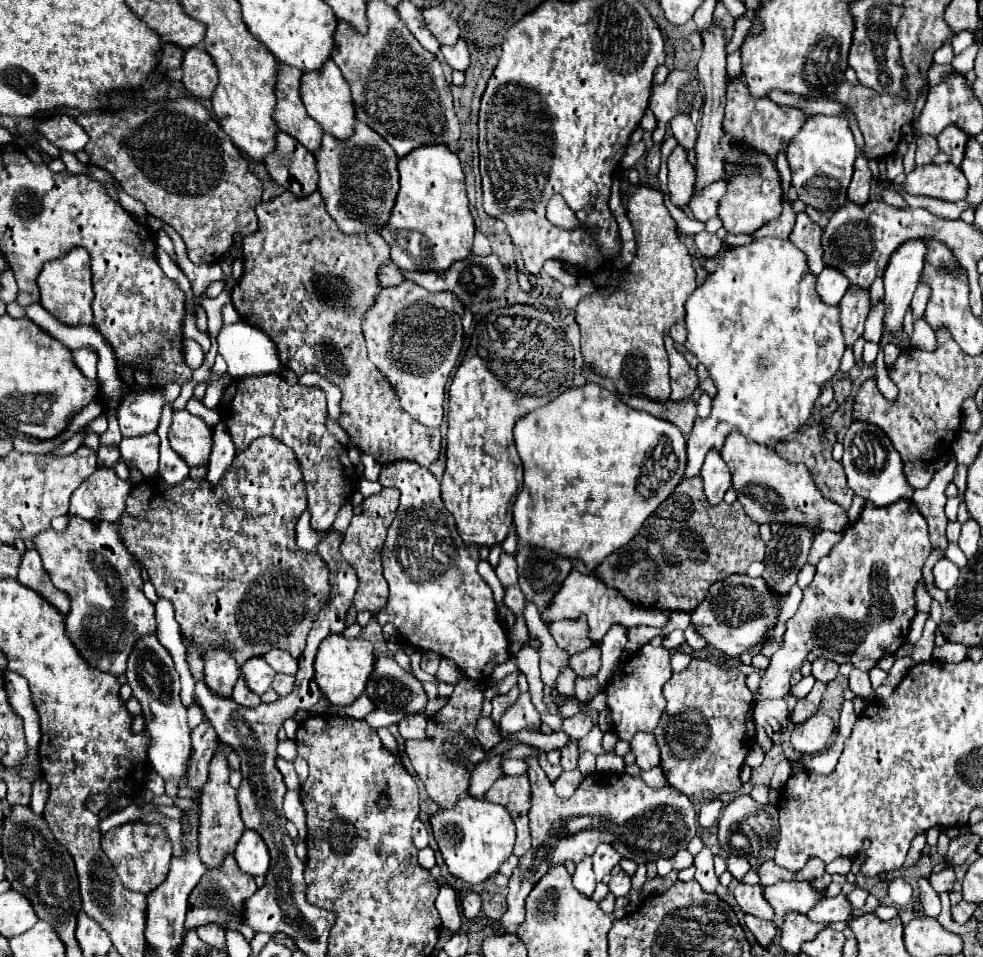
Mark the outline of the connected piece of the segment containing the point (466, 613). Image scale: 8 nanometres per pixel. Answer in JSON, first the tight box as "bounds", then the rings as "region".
{"bounds":[377,462,509,682],"region":[[[393,462],[381,468],[379,482],[383,486],[395,486],[401,492],[401,504],[393,518],[387,540],[383,544],[383,576],[389,584],[389,598],[383,610],[377,612],[377,622],[391,622],[399,634],[419,650],[433,650],[443,658],[453,660],[467,678],[485,682],[497,664],[509,658],[507,630],[495,616],[495,600],[489,584],[477,574],[479,546],[465,544],[455,530],[455,520],[443,506],[437,478],[417,462]]]}

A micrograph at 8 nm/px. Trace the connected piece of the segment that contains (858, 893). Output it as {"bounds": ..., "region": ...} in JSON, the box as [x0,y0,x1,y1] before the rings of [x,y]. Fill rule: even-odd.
{"bounds":[846,888,869,909],"region":[[[857,888],[850,894],[848,894],[846,897],[853,909],[860,909],[861,907],[864,906],[868,895],[869,895],[868,892]]]}

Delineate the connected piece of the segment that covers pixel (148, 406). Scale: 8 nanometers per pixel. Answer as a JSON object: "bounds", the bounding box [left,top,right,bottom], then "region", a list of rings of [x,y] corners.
{"bounds":[117,382,181,436],"region":[[[171,382],[165,390],[147,390],[147,392],[131,392],[127,394],[117,410],[119,426],[123,436],[143,436],[157,430],[161,418],[161,406],[165,402],[173,404],[179,396],[181,386]]]}

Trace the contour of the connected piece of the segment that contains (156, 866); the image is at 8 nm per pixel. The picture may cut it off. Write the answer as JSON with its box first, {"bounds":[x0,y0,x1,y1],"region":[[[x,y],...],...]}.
{"bounds":[101,820,173,894],"region":[[[133,820],[123,826],[117,826],[101,838],[101,846],[105,854],[109,856],[109,860],[113,862],[115,872],[119,874],[123,886],[133,892],[141,892],[141,894],[153,892],[165,880],[165,874],[169,872],[173,846],[165,828],[159,822],[145,824],[141,820]]]}

